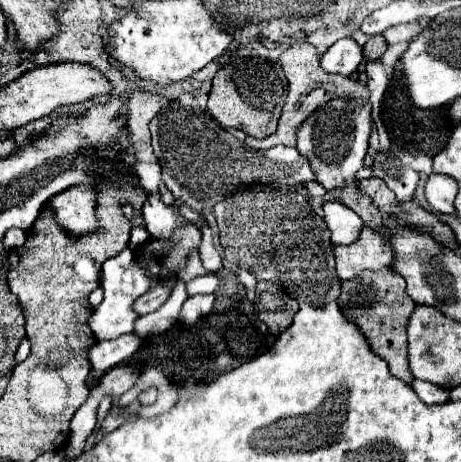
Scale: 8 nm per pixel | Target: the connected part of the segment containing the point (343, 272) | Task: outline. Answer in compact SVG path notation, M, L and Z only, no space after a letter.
M363 227L361 237L347 247L335 247L337 275L339 279L355 279L363 269L381 269L391 265L393 253L383 243L383 233L375 233L369 227Z

